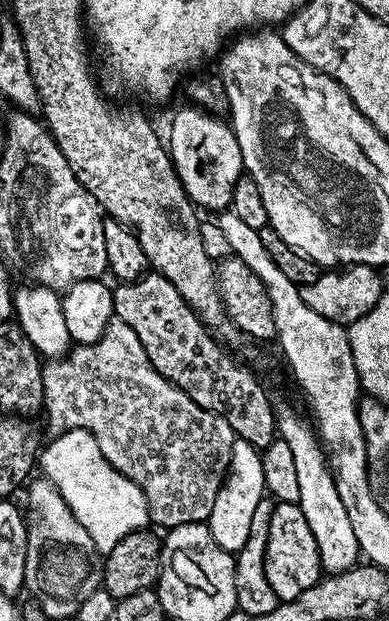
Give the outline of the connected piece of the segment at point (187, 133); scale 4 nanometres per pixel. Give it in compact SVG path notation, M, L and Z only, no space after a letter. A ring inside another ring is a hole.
M199 107L180 109L172 117L172 130L166 133L166 148L178 179L192 204L204 209L224 211L231 206L232 192L244 173L242 151L227 120L213 117Z

